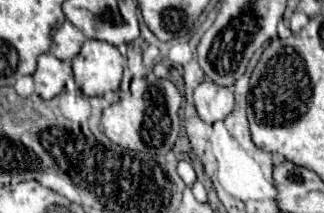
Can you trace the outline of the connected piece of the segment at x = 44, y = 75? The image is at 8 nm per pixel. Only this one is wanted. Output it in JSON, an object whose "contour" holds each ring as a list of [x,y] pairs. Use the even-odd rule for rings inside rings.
{"contour":[[[44,53],[38,57],[38,69],[32,77],[36,83],[36,93],[42,99],[52,99],[64,89],[64,83],[72,77],[72,67],[68,61],[60,61],[52,53]]]}

